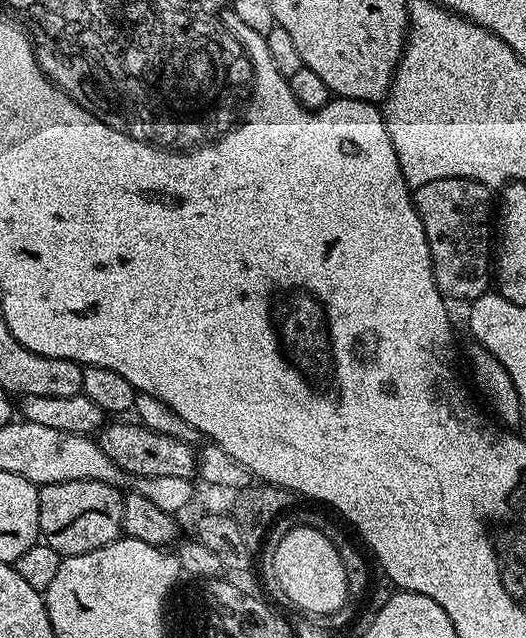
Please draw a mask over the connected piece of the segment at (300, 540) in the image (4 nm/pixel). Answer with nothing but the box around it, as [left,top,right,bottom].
[274,527,347,617]

